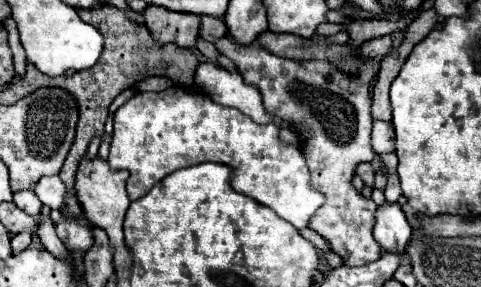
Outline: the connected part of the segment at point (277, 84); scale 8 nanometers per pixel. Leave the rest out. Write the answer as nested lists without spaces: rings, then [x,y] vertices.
[[[222,38],[216,42],[216,48],[238,66],[246,84],[260,90],[264,108],[274,120],[294,126],[300,124],[306,130],[302,152],[310,168],[312,186],[326,194],[326,202],[310,220],[310,228],[330,242],[332,252],[342,256],[346,266],[364,266],[378,260],[382,250],[372,236],[378,206],[374,200],[360,196],[352,186],[356,166],[376,158],[370,144],[370,82],[378,74],[378,66],[374,66],[374,62],[360,64],[360,74],[348,76],[328,62],[278,58],[260,44],[240,46],[230,38]]]

